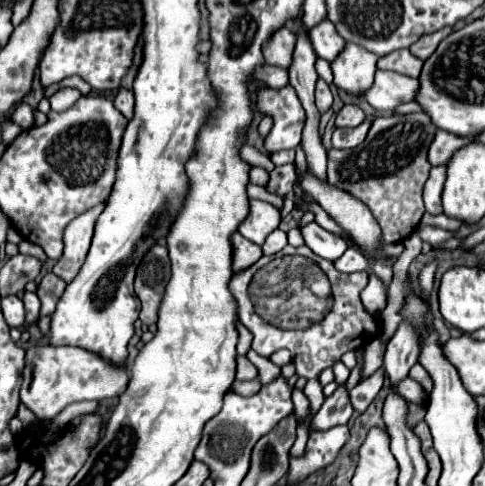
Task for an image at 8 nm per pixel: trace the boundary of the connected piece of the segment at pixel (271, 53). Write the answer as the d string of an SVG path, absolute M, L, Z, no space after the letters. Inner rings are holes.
M280 27L274 35L270 35L270 39L266 41L266 47L262 47L264 61L270 65L280 65L280 67L288 69L290 61L292 61L294 43L296 43L294 33L286 27Z

